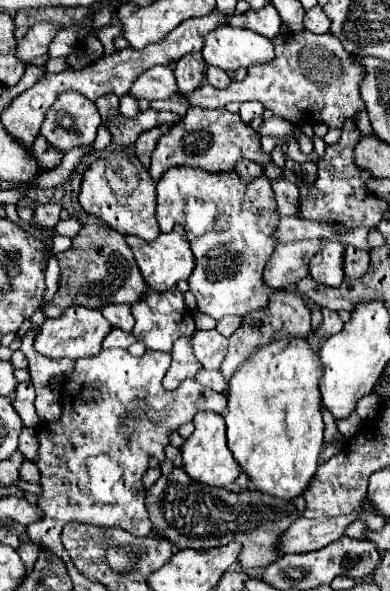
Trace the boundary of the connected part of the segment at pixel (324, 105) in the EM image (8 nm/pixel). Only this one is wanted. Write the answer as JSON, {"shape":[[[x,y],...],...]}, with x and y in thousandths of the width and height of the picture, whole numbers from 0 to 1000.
{"shape":[[[774,52],[774,56],[718,56],[703,66],[703,80],[708,80],[708,96],[682,107],[682,110],[646,110],[636,117],[636,127],[626,137],[595,137],[590,147],[579,151],[549,151],[544,144],[518,144],[508,147],[497,157],[477,161],[477,168],[487,171],[487,178],[497,181],[518,181],[518,184],[564,184],[590,171],[667,171],[682,184],[692,184],[708,198],[723,198],[754,212],[769,212],[769,198],[779,201],[779,208],[810,212],[810,208],[836,208],[846,218],[877,218],[882,205],[918,201],[918,191],[933,188],[933,171],[918,157],[918,144],[928,140],[933,130],[933,117],[928,110],[913,103],[908,93],[897,93],[877,73],[867,69],[867,63],[856,63],[851,56],[831,56],[831,59],[810,59],[795,52]]]}

